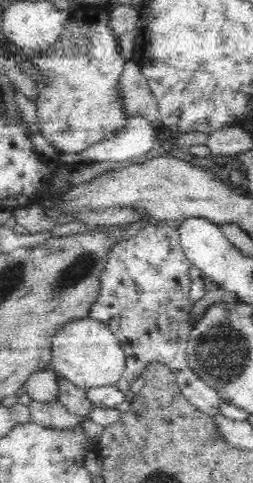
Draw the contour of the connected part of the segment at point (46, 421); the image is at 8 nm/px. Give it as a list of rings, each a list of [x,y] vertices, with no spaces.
[[[32,400],[29,412],[31,413],[30,420],[45,426],[56,426],[56,428],[71,428],[83,420],[82,417],[72,415],[59,400]]]

